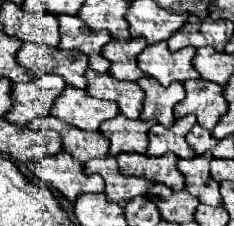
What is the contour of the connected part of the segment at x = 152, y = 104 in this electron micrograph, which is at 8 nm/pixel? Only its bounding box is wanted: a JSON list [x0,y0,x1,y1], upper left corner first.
[138,78,184,128]

